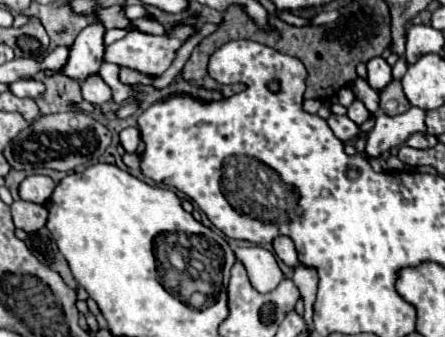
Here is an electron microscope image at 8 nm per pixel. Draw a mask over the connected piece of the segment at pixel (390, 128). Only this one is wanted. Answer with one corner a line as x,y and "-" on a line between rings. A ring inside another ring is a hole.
411,107
409,111
389,117
381,109
375,113
377,121
375,127
367,135
365,151
373,157
403,145
413,133
427,133
425,127
425,111
419,107

